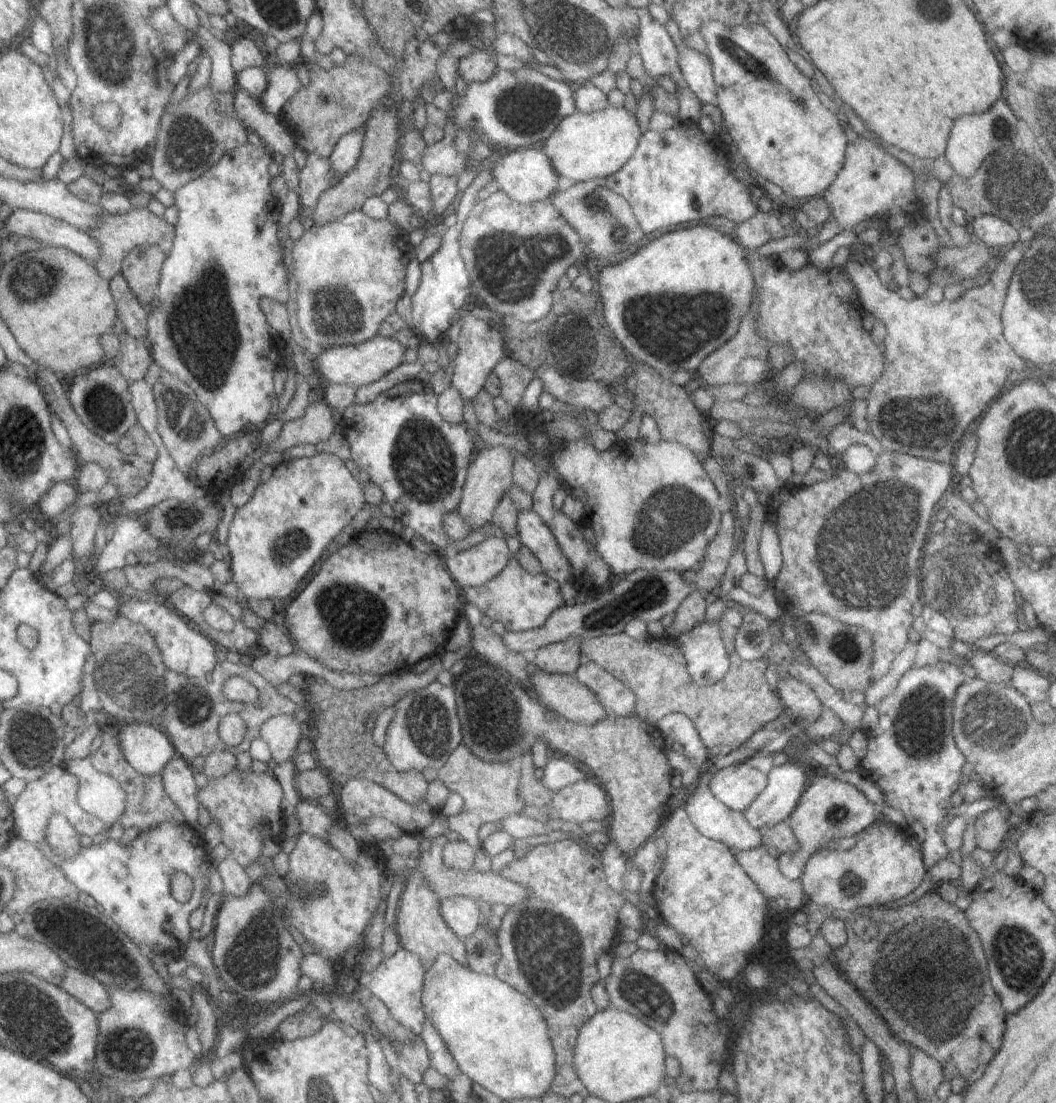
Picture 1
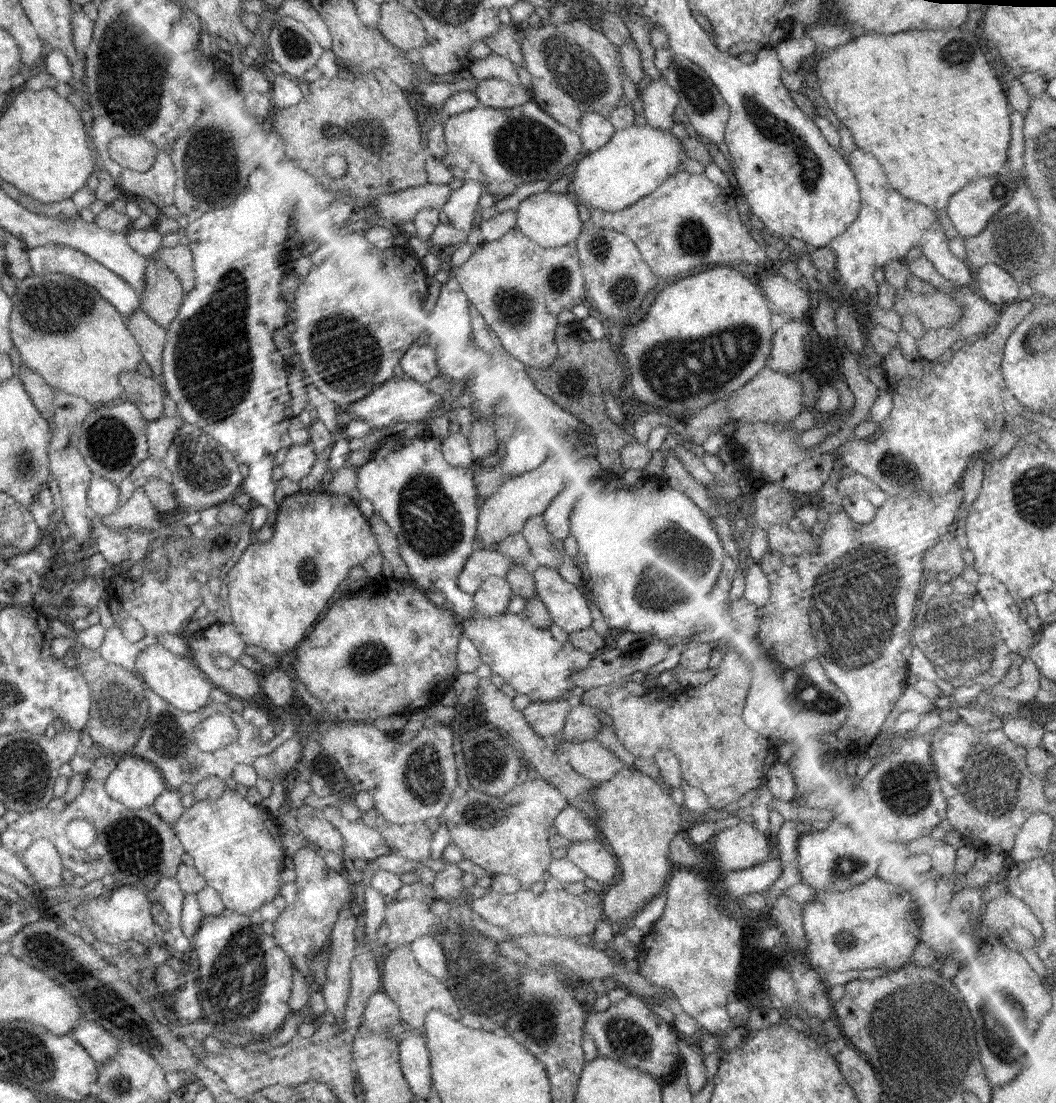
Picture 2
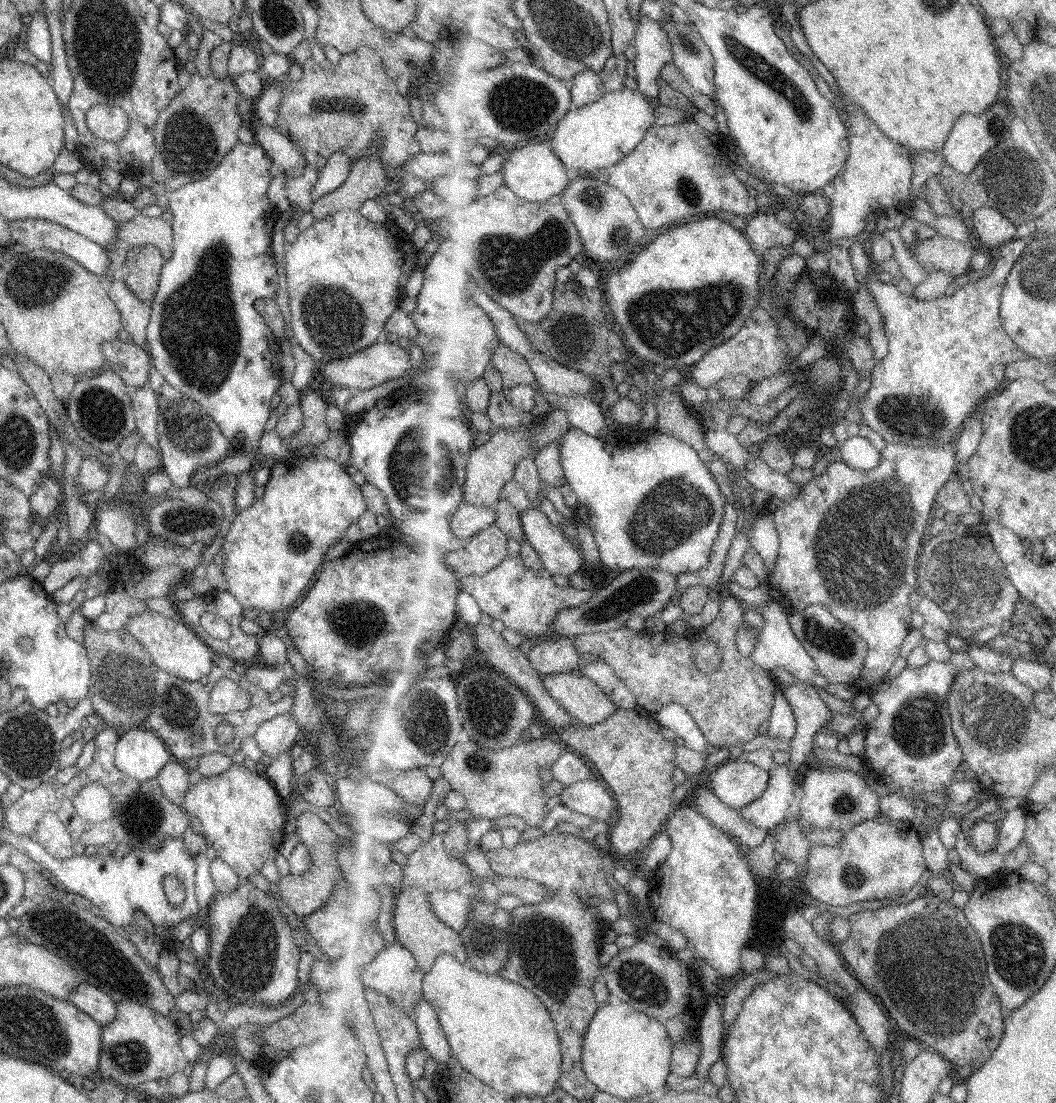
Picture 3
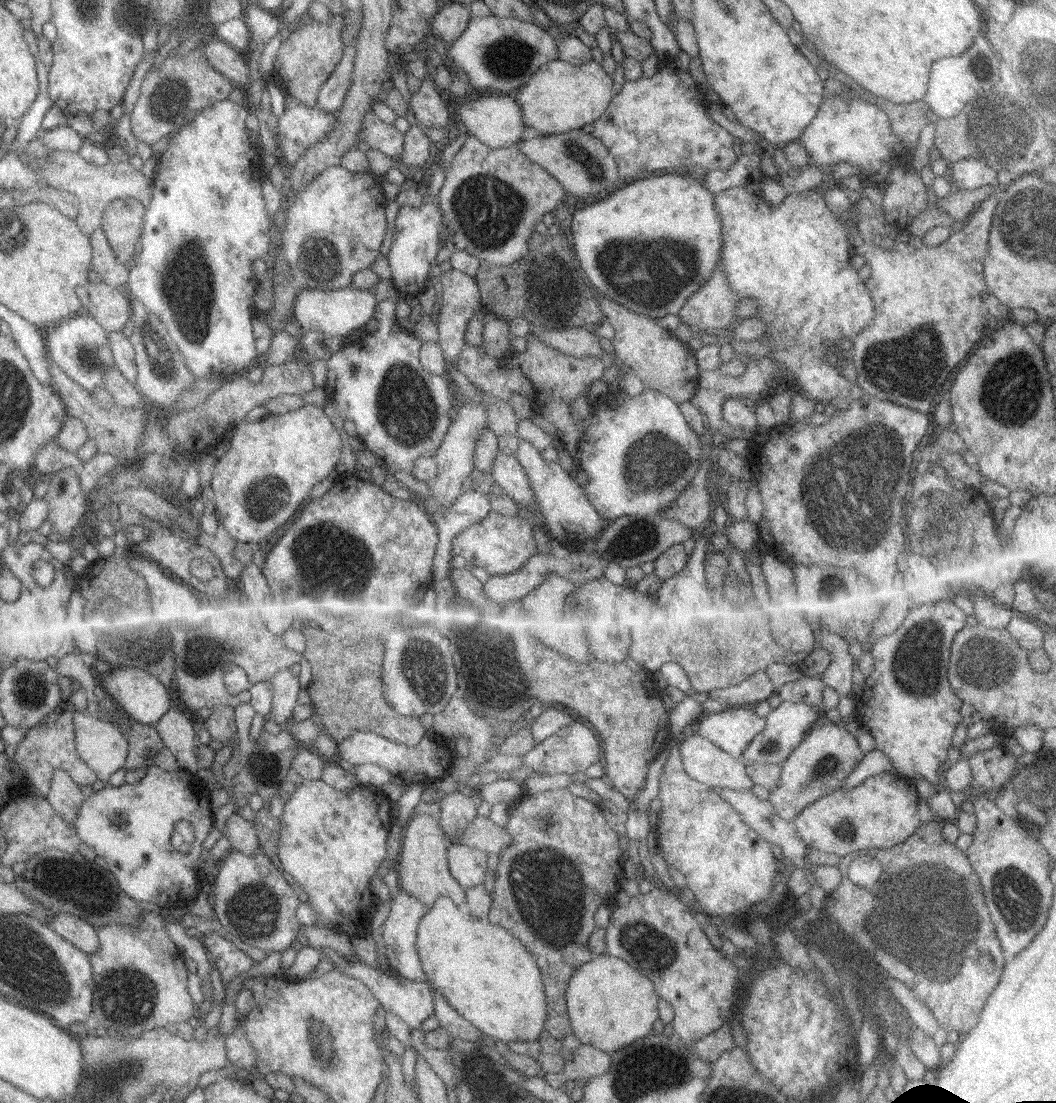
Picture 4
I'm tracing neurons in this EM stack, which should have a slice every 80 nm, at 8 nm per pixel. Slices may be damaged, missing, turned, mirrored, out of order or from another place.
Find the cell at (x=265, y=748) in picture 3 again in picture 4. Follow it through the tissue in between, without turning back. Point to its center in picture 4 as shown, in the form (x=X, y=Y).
(x=286, y=687)

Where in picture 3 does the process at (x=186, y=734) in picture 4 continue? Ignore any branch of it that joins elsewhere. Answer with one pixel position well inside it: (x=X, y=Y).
(x=175, y=780)

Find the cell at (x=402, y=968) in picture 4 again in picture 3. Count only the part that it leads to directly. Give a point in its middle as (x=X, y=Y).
(x=396, y=973)

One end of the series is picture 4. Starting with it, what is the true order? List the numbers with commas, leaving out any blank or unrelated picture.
4, 1, 3, 2

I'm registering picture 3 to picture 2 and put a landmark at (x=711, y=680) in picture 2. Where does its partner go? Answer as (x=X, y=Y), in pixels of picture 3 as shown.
(x=709, y=620)

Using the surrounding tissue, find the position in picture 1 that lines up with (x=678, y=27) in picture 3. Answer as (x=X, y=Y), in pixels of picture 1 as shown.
(x=677, y=32)

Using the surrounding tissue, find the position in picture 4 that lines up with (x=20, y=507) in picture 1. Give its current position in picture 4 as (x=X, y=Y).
(x=1, y=459)

